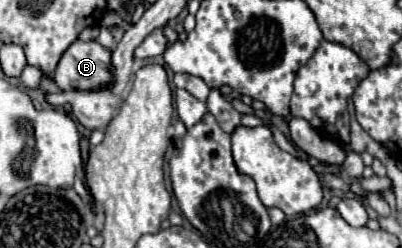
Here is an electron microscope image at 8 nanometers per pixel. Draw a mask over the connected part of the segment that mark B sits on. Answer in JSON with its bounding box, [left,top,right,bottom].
[53,41,111,91]

